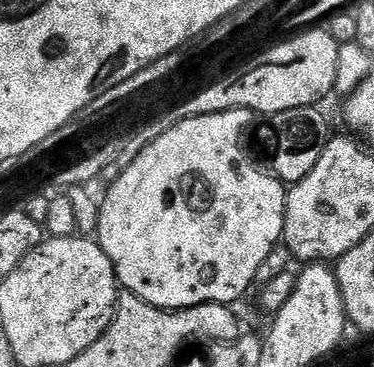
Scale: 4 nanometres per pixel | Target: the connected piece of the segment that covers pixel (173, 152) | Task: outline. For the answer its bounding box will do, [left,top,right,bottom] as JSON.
[94,109,288,311]

